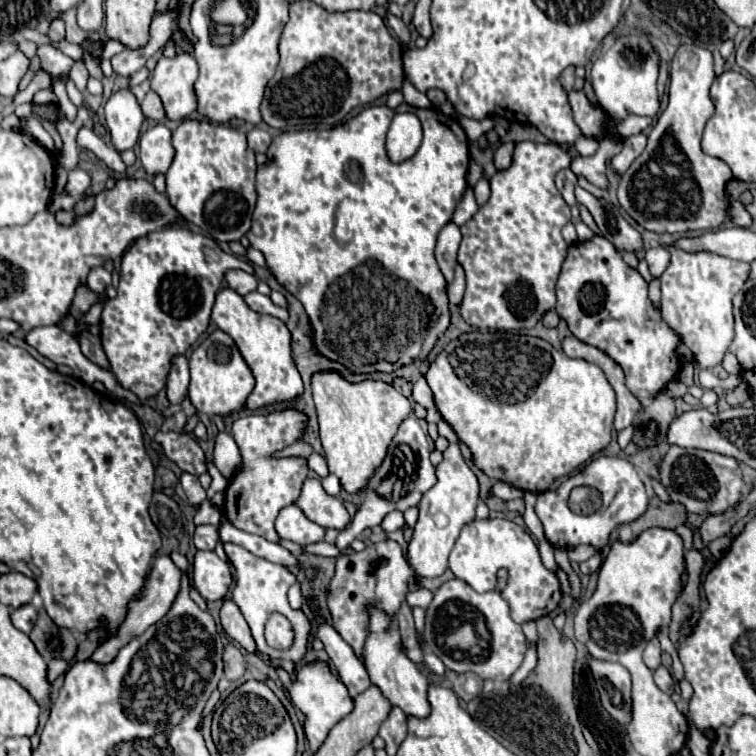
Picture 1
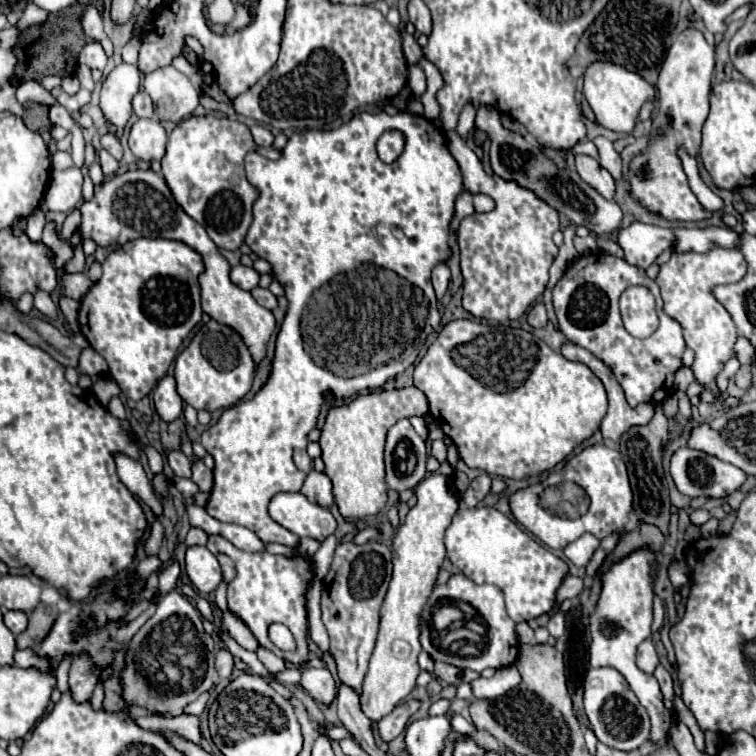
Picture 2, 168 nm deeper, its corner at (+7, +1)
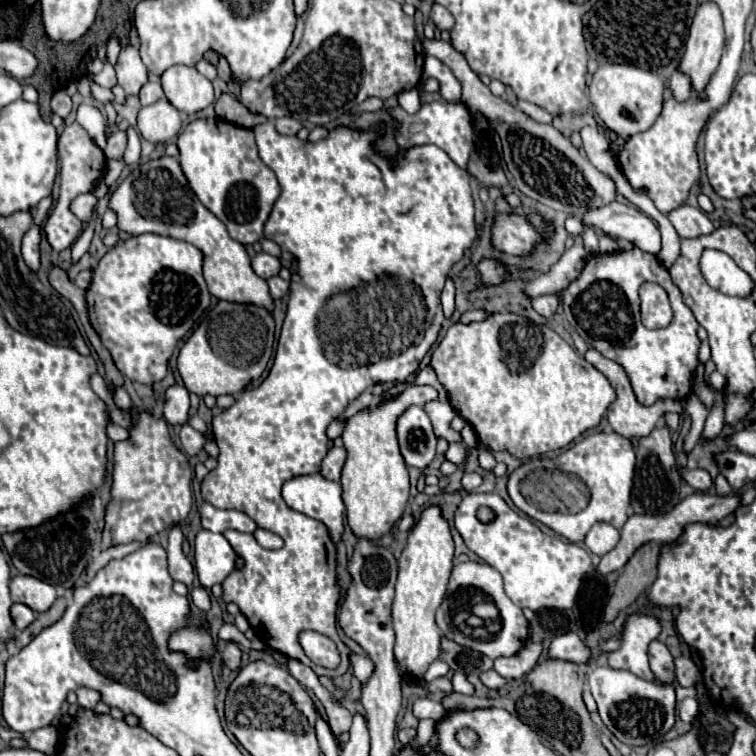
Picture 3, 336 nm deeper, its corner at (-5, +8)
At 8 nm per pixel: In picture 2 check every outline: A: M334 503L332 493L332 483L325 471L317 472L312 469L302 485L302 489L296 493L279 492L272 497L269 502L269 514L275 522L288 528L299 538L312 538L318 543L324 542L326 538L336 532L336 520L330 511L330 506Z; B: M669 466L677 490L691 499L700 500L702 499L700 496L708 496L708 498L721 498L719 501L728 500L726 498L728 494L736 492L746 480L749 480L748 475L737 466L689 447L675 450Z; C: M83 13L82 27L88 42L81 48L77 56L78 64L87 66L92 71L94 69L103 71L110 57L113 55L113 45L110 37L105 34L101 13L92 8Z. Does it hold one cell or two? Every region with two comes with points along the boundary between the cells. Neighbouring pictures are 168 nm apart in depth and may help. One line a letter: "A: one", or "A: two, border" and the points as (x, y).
A: two, border (299, 490), (310, 501), (329, 507)
B: one
C: two, border (88, 40), (97, 41), (109, 58)

